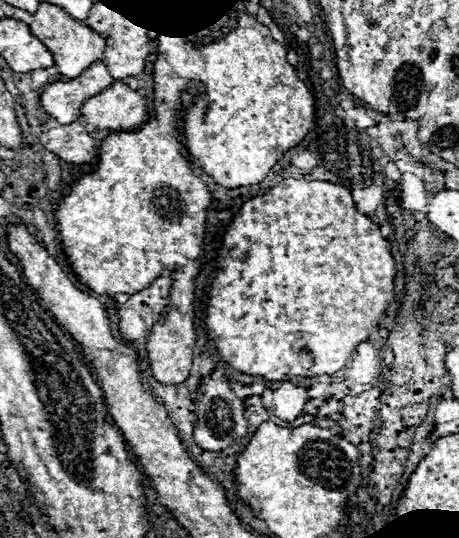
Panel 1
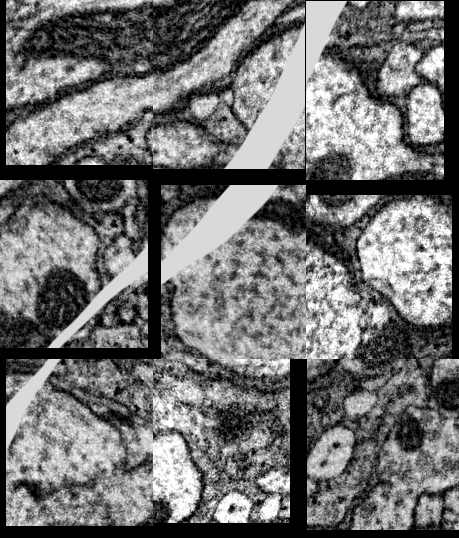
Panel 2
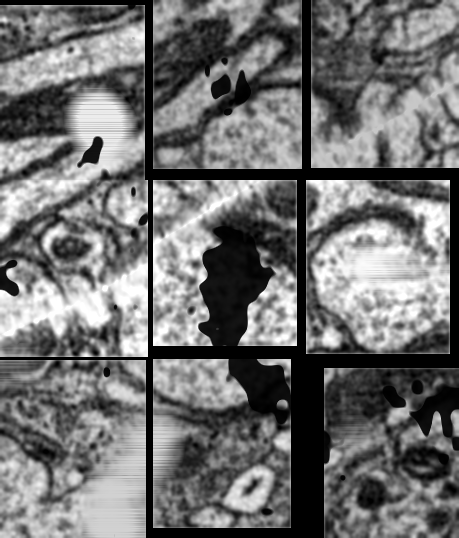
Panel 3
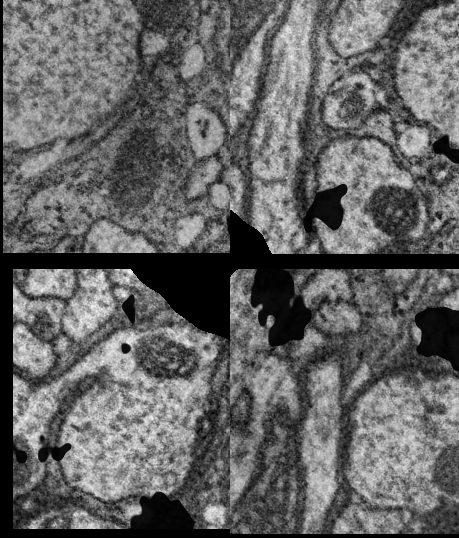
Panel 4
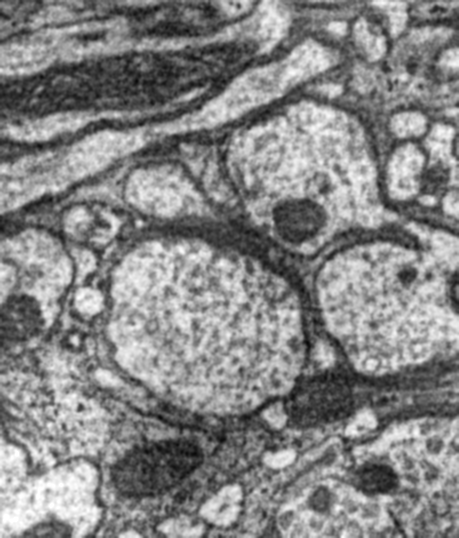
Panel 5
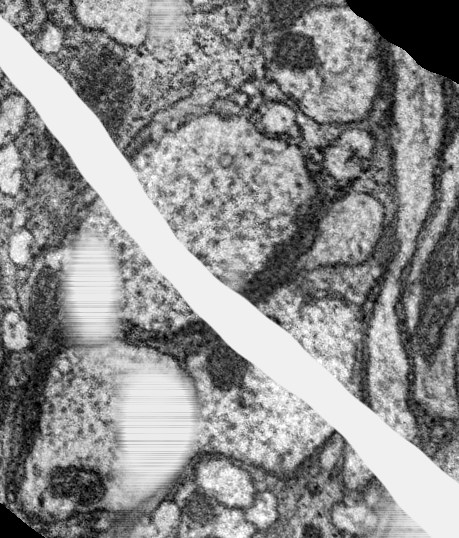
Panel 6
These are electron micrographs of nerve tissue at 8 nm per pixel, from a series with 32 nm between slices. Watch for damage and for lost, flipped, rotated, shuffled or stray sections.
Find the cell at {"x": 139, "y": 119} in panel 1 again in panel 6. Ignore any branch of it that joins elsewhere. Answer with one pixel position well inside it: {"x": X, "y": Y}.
{"x": 230, "y": 485}

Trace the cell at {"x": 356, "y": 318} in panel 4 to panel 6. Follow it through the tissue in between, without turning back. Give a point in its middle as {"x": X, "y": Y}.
{"x": 359, "y": 518}

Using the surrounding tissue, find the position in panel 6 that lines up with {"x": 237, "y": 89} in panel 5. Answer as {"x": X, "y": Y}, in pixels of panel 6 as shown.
{"x": 394, "y": 351}

